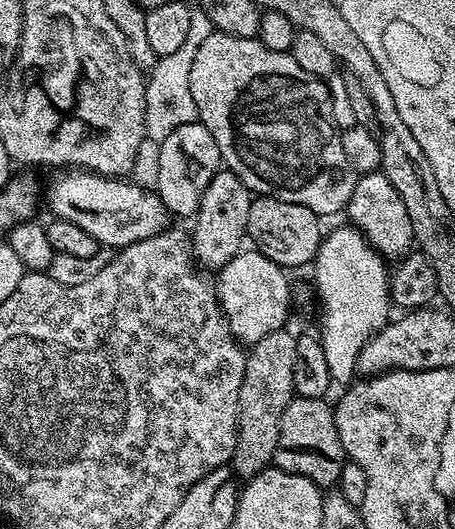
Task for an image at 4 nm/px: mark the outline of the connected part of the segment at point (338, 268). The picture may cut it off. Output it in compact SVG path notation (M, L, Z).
M350 224L338 226L323 237L317 256L312 263L314 286L318 289L318 302L322 305L322 315L318 318L317 337L320 339L325 359L328 360L328 371L334 384L349 384L356 378L356 356L360 348L368 344L370 337L386 325L391 317L390 275L387 259L370 246L369 240L358 229Z

